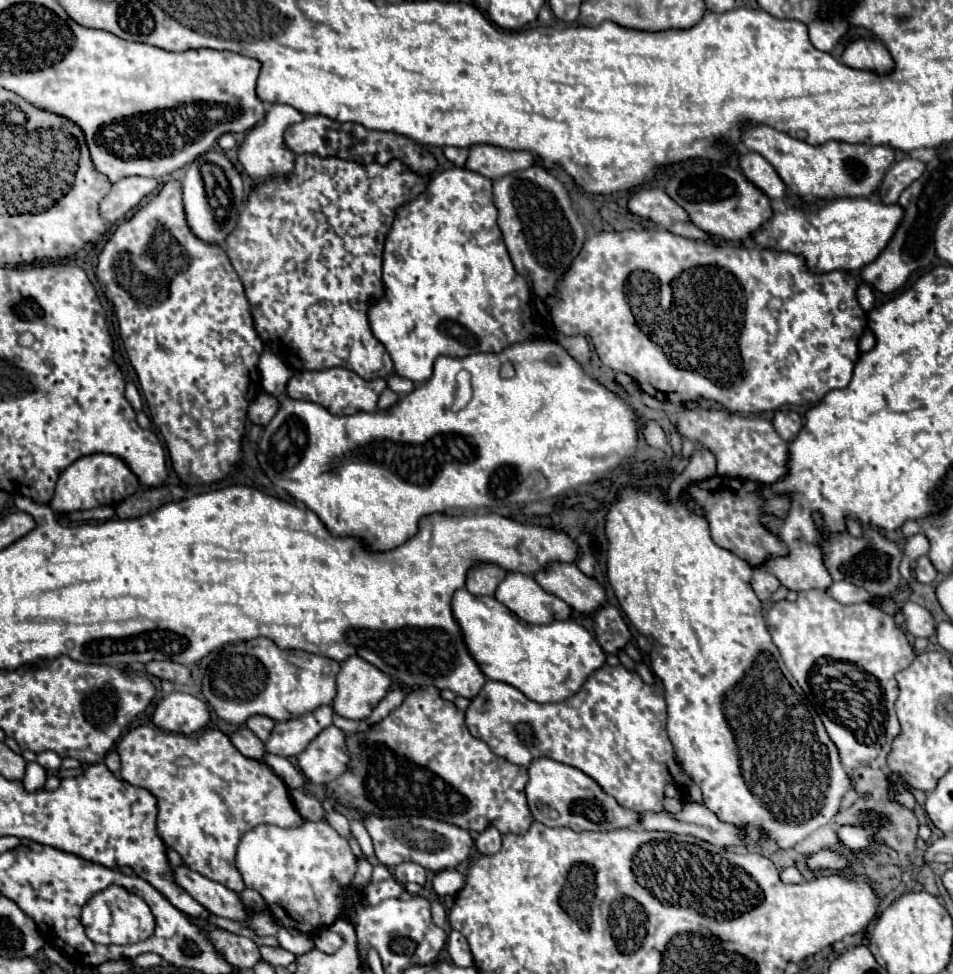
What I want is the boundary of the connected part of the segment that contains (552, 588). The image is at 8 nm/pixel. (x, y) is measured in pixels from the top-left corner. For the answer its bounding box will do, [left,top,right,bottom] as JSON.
[533,562,605,612]

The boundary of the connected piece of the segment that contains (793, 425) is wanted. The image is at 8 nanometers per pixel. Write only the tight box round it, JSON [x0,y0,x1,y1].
[773,410,803,442]

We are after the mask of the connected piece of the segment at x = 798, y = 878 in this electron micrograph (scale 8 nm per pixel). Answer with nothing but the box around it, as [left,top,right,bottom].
[779,866,805,884]

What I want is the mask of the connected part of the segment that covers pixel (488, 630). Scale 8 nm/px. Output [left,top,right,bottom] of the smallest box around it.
[451,588,605,702]

